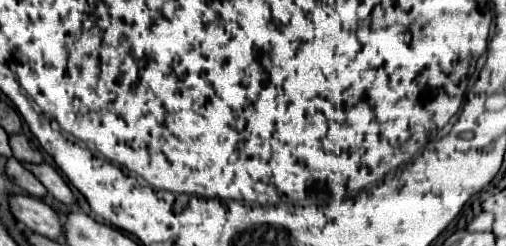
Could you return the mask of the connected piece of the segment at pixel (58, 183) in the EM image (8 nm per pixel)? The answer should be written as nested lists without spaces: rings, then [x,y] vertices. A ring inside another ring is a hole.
[[[21,162],[27,170],[31,170],[33,172],[33,176],[37,178],[37,180],[41,180],[43,184],[45,184],[45,188],[47,188],[47,192],[51,192],[57,200],[61,200],[63,204],[75,204],[75,196],[73,196],[73,192],[71,192],[71,188],[65,184],[65,180],[61,178],[61,174],[53,168],[53,166],[49,166],[47,162],[41,162],[41,164],[31,164],[31,162]]]

